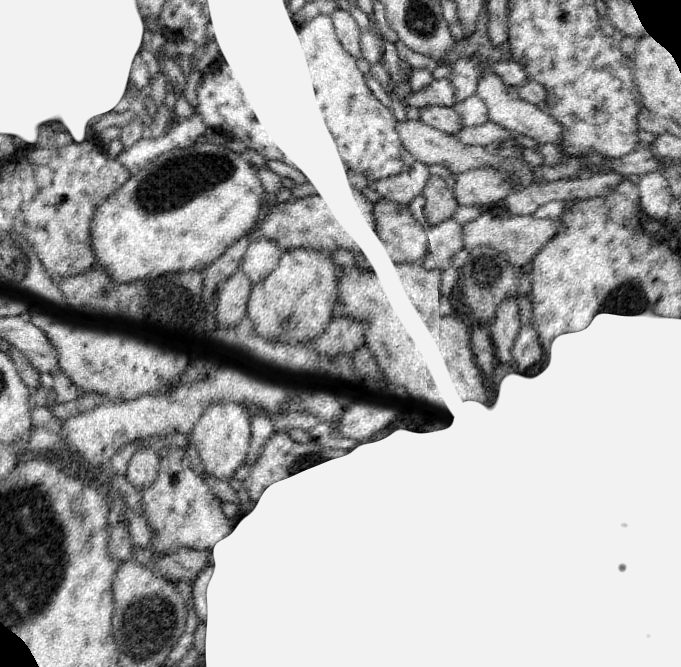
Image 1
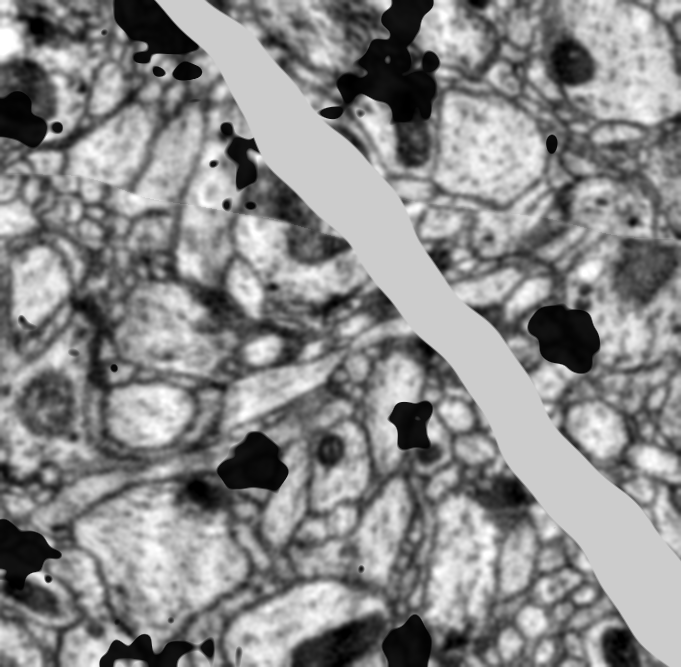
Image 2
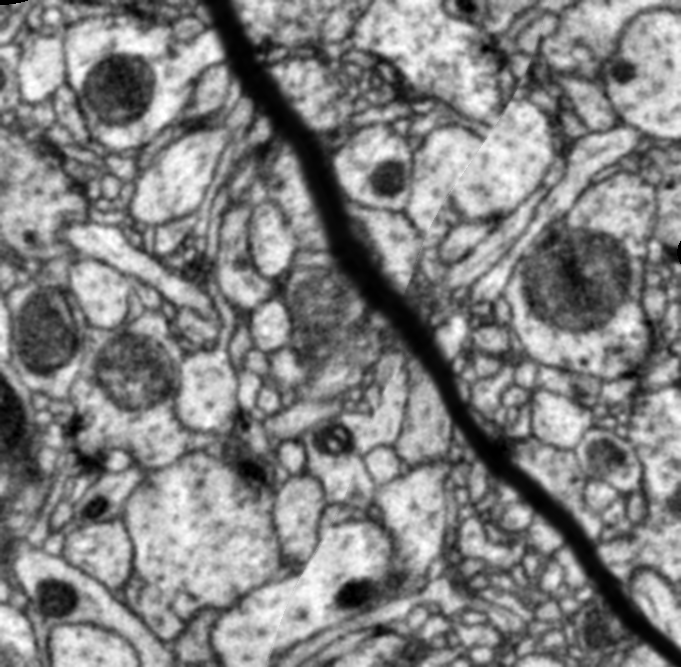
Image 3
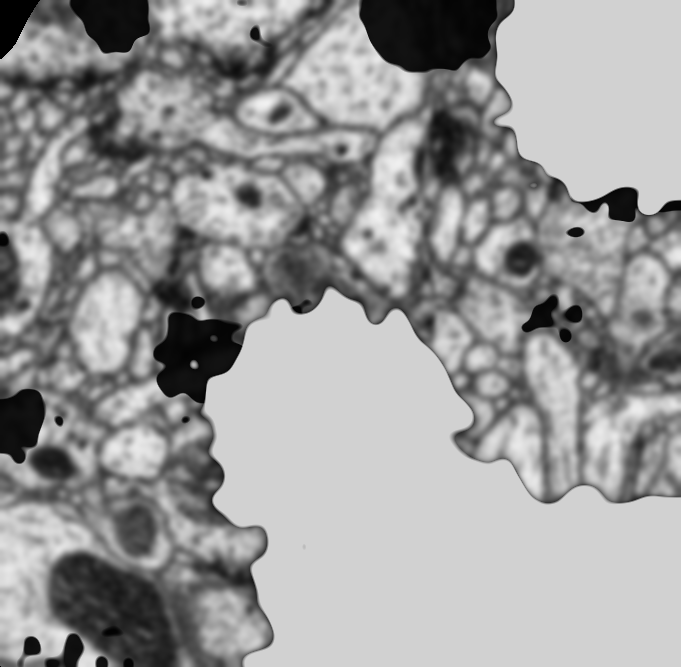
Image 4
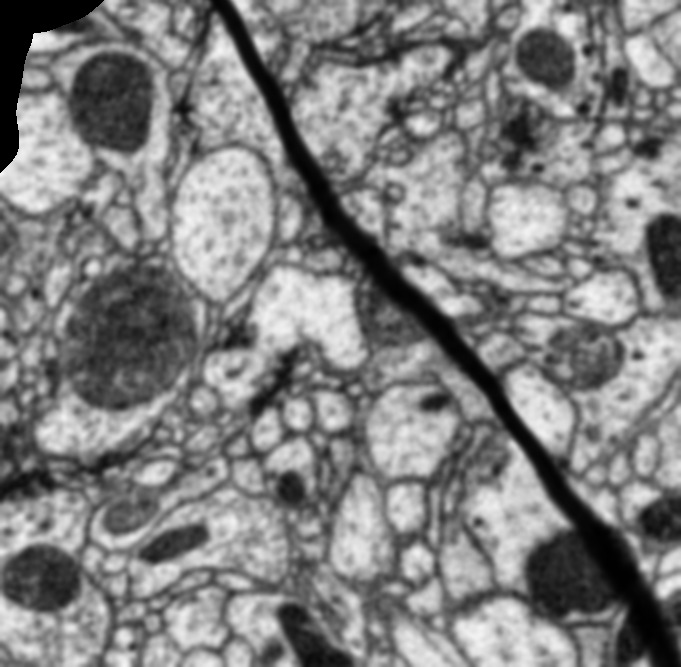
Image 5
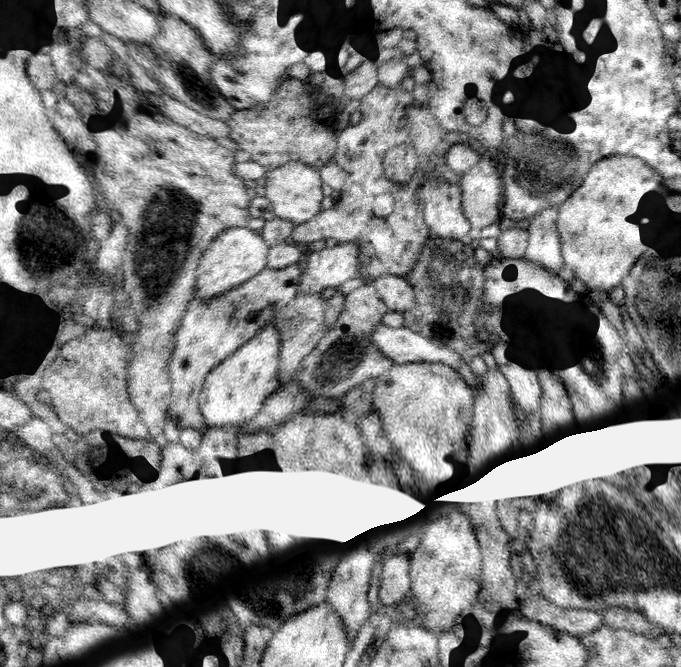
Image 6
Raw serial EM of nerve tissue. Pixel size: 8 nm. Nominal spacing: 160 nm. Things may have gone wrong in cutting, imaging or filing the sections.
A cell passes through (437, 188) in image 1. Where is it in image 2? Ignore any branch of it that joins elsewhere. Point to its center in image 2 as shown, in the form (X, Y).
(476, 450)

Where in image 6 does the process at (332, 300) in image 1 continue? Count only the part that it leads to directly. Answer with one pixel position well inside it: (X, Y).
(428, 405)

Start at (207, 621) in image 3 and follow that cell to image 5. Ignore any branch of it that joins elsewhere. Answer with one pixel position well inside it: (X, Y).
(591, 637)

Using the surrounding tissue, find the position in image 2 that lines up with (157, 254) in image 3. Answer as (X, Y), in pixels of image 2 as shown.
(115, 261)

